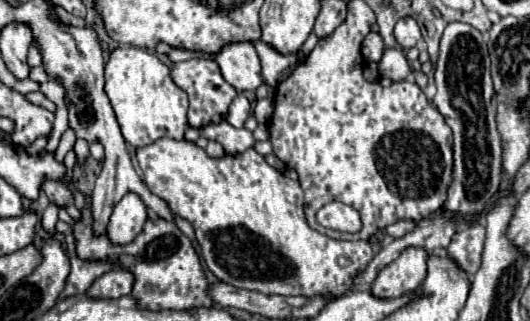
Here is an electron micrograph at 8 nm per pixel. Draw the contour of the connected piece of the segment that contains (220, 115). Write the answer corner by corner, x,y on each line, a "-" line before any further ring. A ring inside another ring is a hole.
198,57
198,59
188,59
184,63
174,63
170,67
170,75
172,81
188,93
190,99
190,109
188,109
188,125
194,129
202,129
210,123
220,123
226,119
228,115
228,107
234,101
234,97
238,95
238,91
224,81
224,77
220,75
220,69
216,65
214,59
210,57

